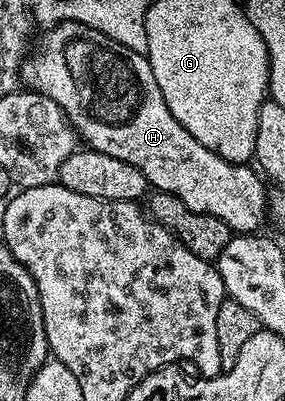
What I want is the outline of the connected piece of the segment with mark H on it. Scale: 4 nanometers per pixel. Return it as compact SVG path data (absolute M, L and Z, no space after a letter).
M58 22L46 30L49 31L42 36L37 51L34 54L32 51L22 62L20 81L28 89L59 104L66 120L76 130L78 139L88 149L115 156L115 160L123 160L131 164L131 168L139 168L154 191L174 194L191 212L218 217L238 235L249 236L260 231L257 229L267 222L266 183L262 175L252 165L228 162L211 152L211 148L203 148L203 144L199 144L199 140L195 140L195 136L191 136L191 132L171 116L171 108L167 108L167 100L163 100L163 92L159 92L155 72L151 72L151 64L145 54L135 52L81 22Z

